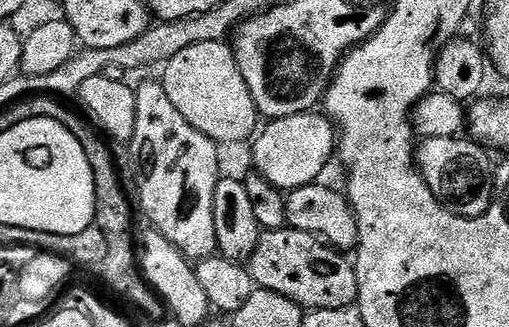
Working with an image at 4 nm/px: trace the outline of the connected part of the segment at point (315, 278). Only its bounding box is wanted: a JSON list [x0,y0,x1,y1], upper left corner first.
[246,230,357,311]

